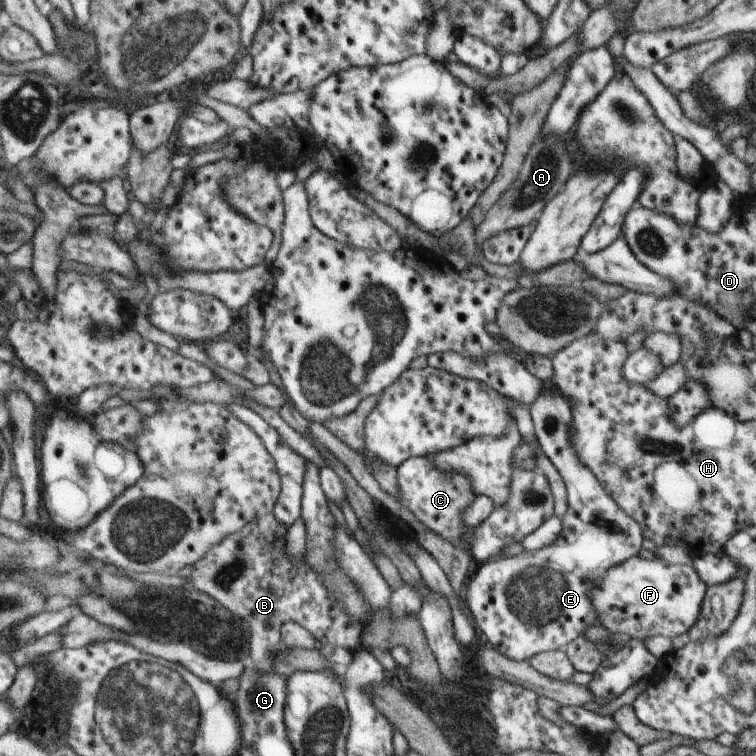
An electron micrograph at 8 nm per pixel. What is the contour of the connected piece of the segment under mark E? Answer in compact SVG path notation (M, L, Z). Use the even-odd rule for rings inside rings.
M551 381L544 382L544 392L528 406L528 411L532 420L533 432L536 438L536 442L541 450L541 452L551 461L551 464L557 469L557 472L561 475L562 481L564 482L566 488L566 497L568 502L568 507L566 513L560 518L561 527L560 538L555 539L547 548L539 549L536 551L523 551L520 555L505 556L501 554L495 559L490 559L485 561L483 564L478 564L478 568L475 571L473 578L468 579L463 590L464 601L466 602L469 612L473 615L474 625L477 630L487 638L487 642L493 646L493 649L499 651L503 656L516 661L527 661L532 656L540 654L540 652L552 651L555 649L563 649L566 643L571 642L574 638L579 635L583 635L584 631L589 627L597 624L599 622L599 614L597 614L595 608L591 601L592 588L596 587L599 578L603 576L604 572L609 568L612 568L616 564L623 563L624 560L631 558L637 554L642 553L641 540L643 540L643 530L640 525L636 523L628 514L626 514L620 505L616 503L604 491L603 485L596 479L596 476L587 468L581 461L580 457L576 455L576 449L573 448L572 440L570 437L570 427L572 426L573 417L572 411L567 404L566 400L559 394L552 390L553 384Z

